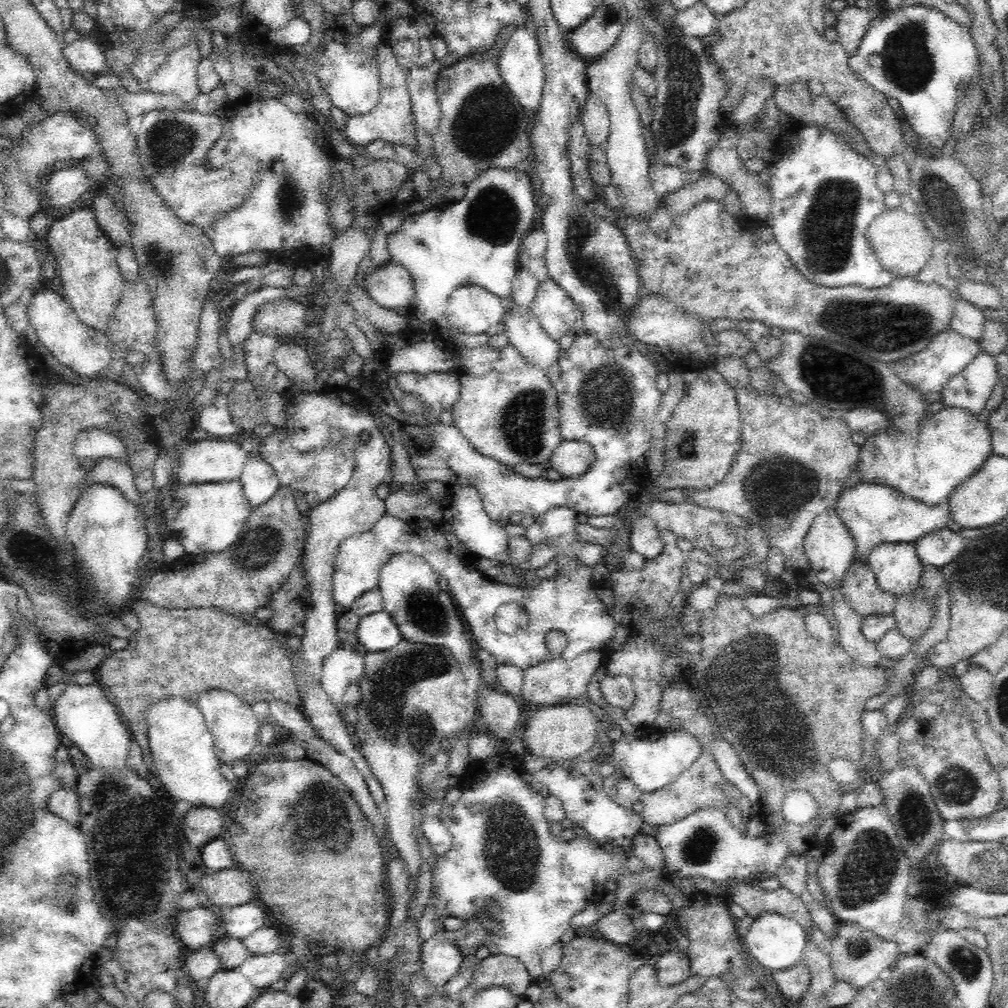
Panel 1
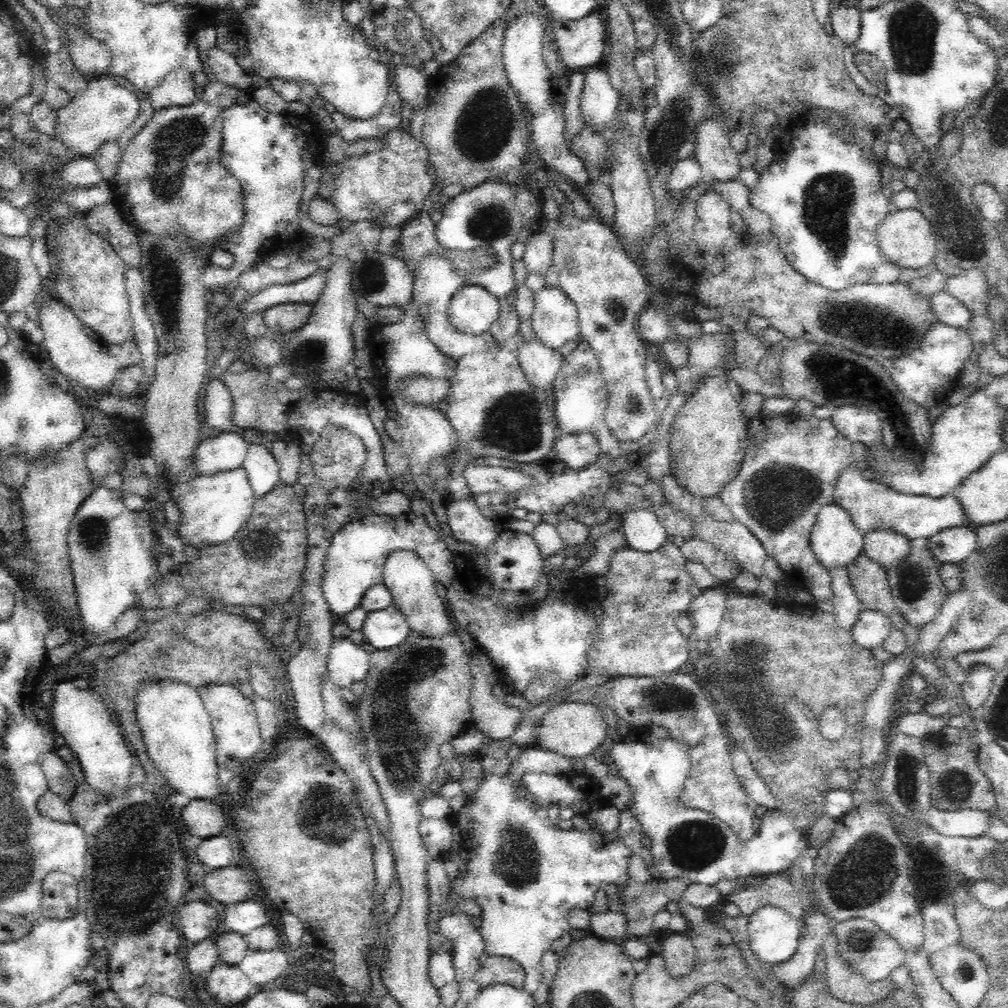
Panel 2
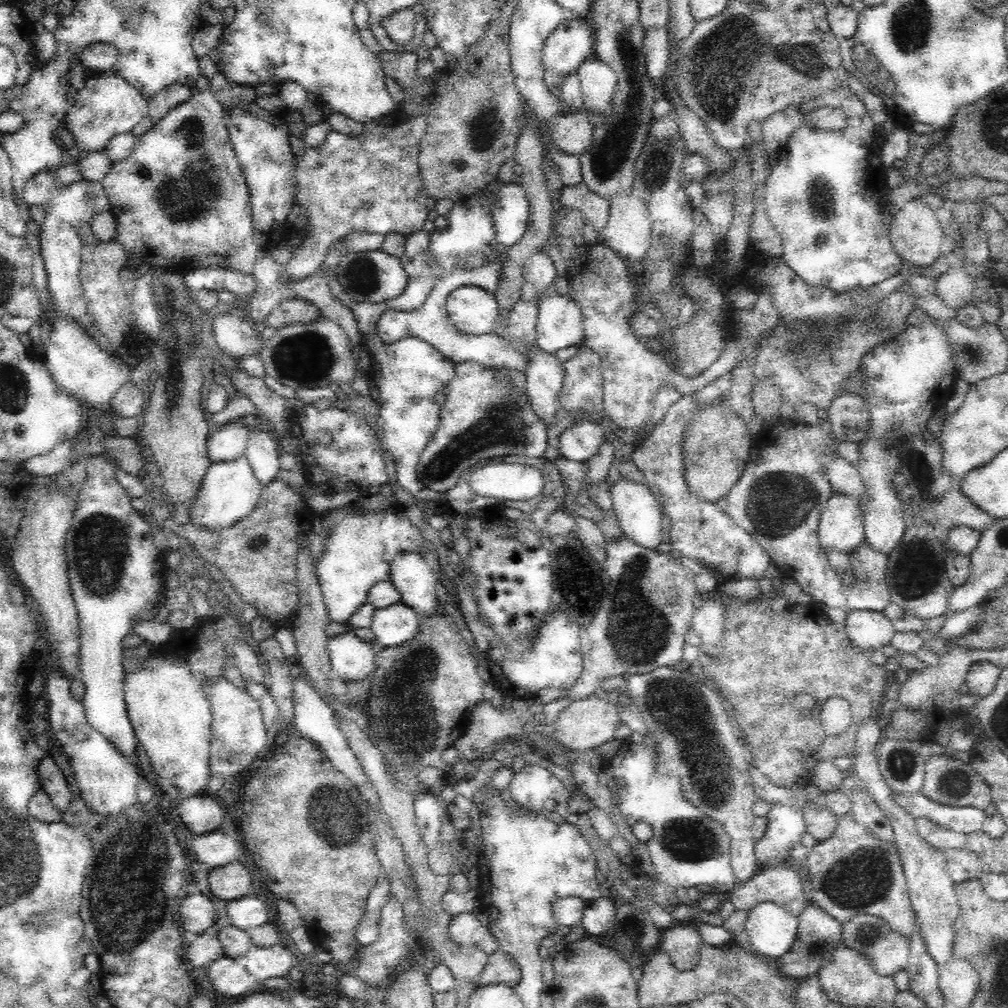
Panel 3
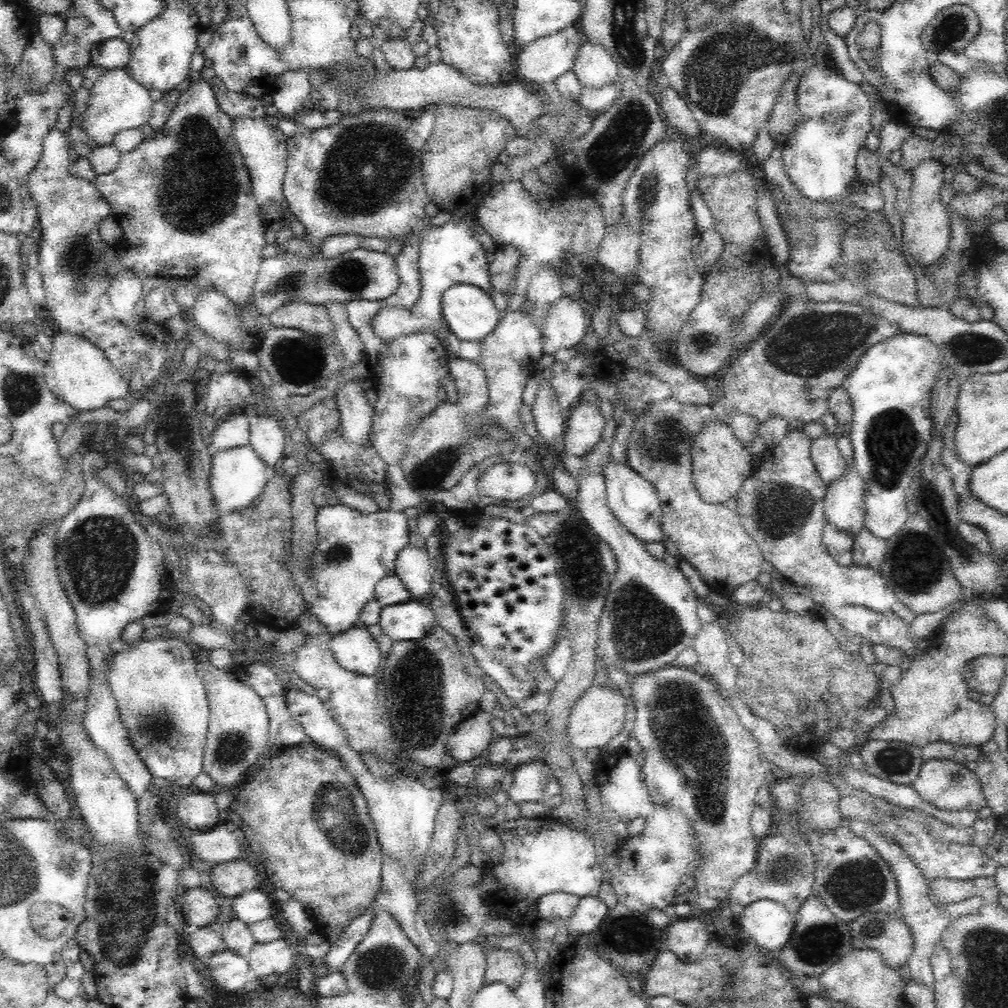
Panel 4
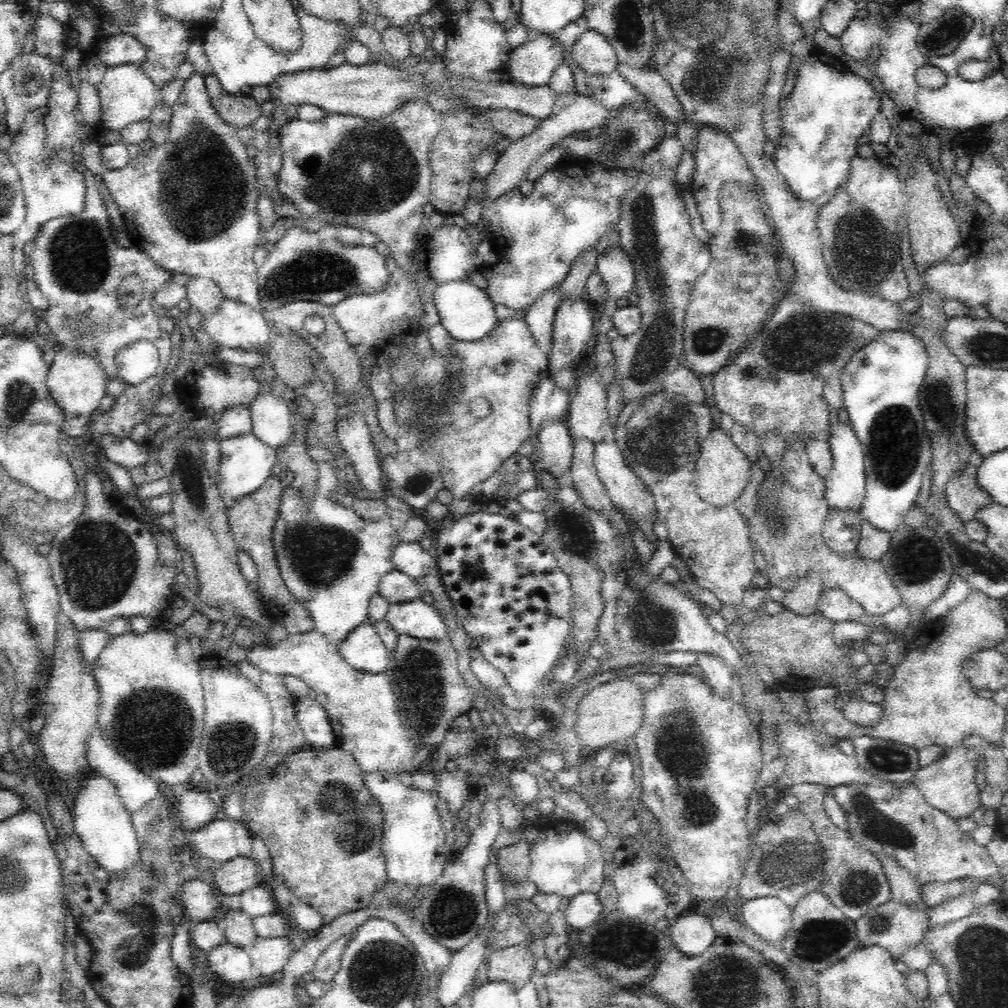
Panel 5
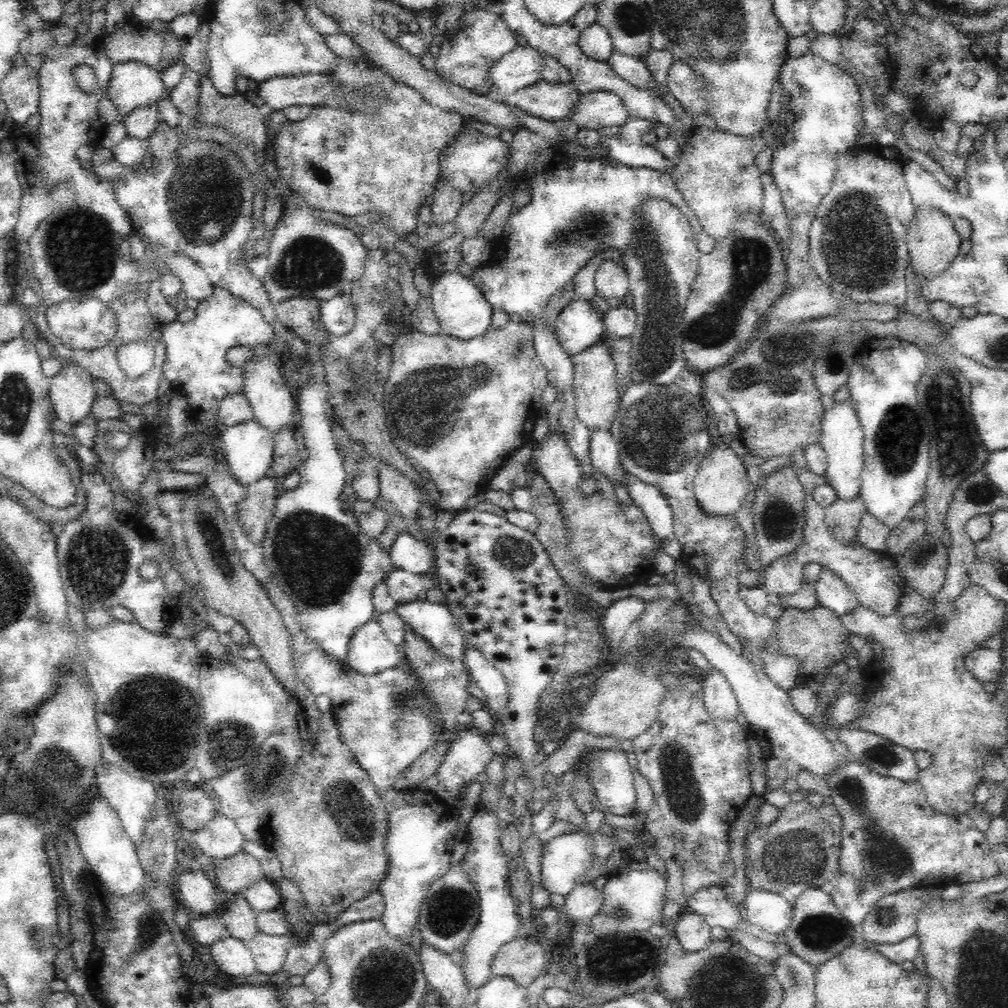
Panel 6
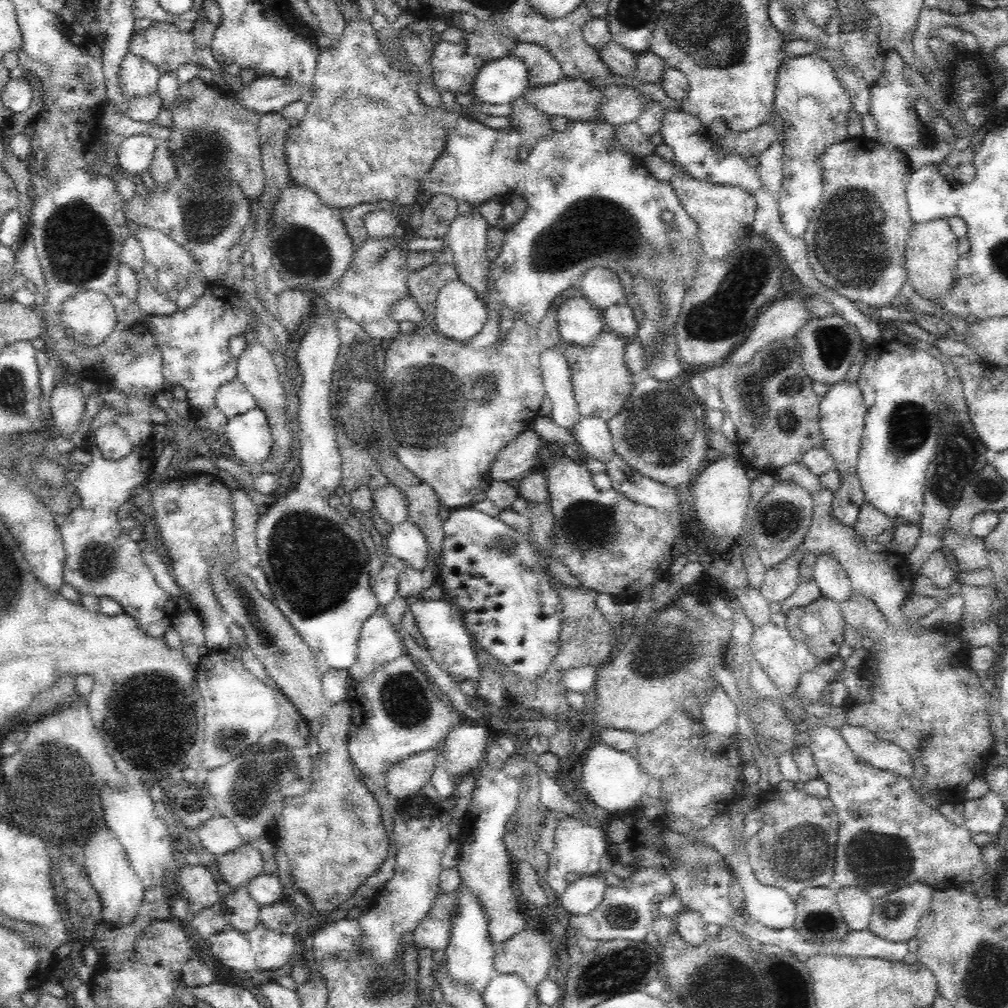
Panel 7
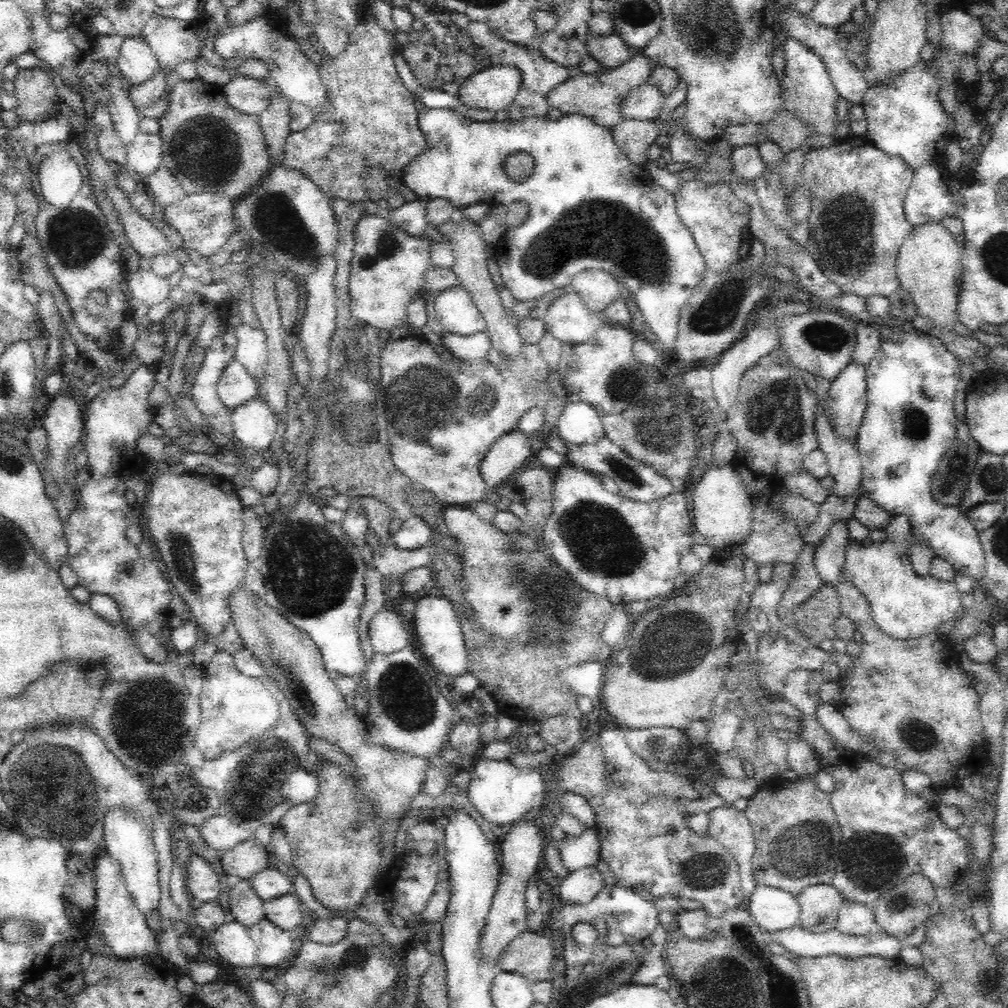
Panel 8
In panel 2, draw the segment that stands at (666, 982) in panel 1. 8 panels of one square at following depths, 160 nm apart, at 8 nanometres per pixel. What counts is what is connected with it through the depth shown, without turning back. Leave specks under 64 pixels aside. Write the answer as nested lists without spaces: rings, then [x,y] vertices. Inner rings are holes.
[[[674,932],[661,944],[661,956],[666,965],[666,971],[672,977],[683,977],[690,974],[696,964],[694,945],[688,932]]]

